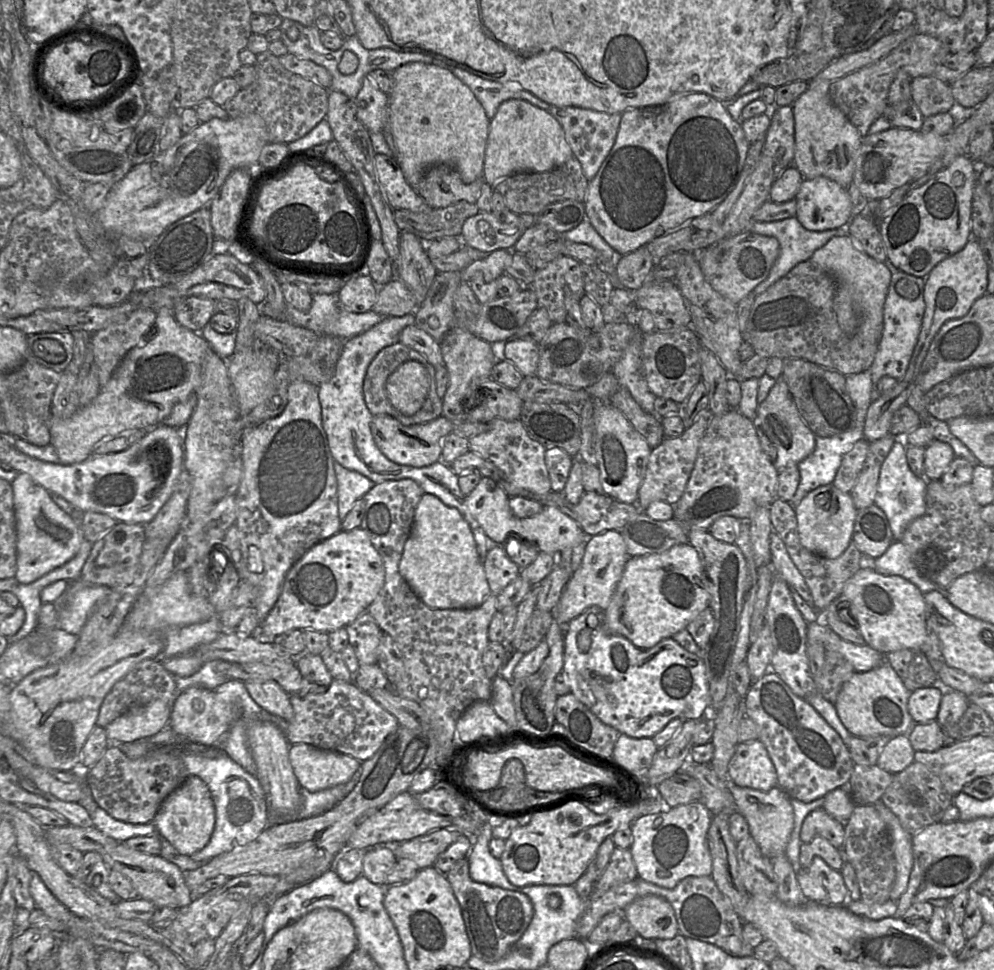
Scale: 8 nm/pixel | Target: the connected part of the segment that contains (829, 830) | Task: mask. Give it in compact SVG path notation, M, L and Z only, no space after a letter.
M823 808L815 809L802 823L800 840L802 843L808 843L815 836L826 839L841 850L844 843L844 824L830 816Z

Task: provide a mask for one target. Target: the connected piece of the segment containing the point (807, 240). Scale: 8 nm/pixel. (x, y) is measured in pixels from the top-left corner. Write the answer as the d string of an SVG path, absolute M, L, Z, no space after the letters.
M790 217L777 221L753 222L752 225L750 225L749 231L773 237L777 239L779 243L779 255L776 258L769 275L752 291L755 296L758 296L776 281L787 275L787 273L798 263L807 261L817 249L825 245L831 238L838 235L847 235L848 225L842 226L838 229L810 231L804 228L796 217Z

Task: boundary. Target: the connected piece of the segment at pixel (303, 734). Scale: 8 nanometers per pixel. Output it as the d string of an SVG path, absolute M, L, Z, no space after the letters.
M333 679L331 684L328 686L328 688L326 689L326 691L324 693L307 693L307 694L291 694L289 697L290 700L290 704L292 706L294 715L293 715L293 719L289 722L286 722L285 725L285 736L288 740L288 742L290 743L290 745L292 744L296 744L296 743L305 743L305 744L309 744L321 749L326 749L326 750L334 750L337 752L340 752L342 754L346 754L349 755L351 757L354 757L355 759L359 760L360 762L363 762L367 759L369 759L370 757L372 757L372 755L380 748L380 746L382 745L384 739L391 734L392 732L394 732L399 724L397 719L387 710L385 710L378 702L376 702L369 693L364 692L362 690L360 690L353 682L345 682L342 680L337 680L337 679Z

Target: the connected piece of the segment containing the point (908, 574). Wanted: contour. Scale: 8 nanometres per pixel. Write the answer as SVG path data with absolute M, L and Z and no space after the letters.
M893 541L886 552L875 559L874 570L882 575L903 577L913 583L923 594L940 590L938 585L921 576L911 559L910 551L901 541Z

